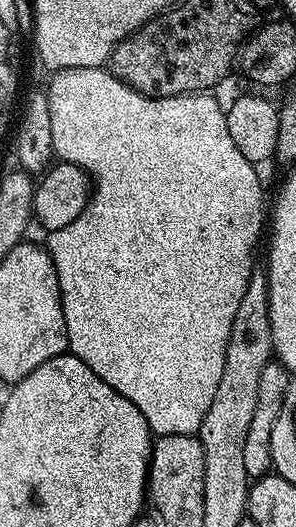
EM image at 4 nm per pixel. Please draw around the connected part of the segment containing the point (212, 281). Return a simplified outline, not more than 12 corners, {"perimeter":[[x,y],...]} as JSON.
{"perimeter":[[45,92],[67,348],[198,434],[265,233],[210,92]]}

